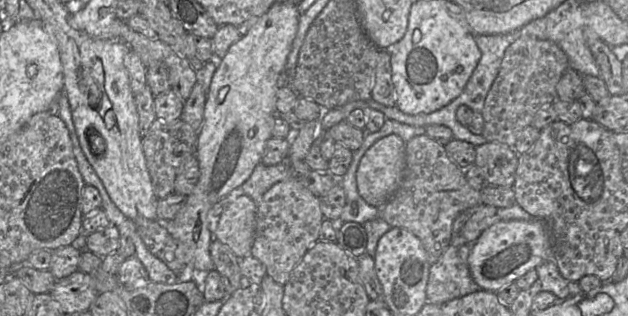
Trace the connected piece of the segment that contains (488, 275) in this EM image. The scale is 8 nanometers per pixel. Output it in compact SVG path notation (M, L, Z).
M538 219L498 221L472 244L467 265L480 290L497 292L550 258L551 236Z

